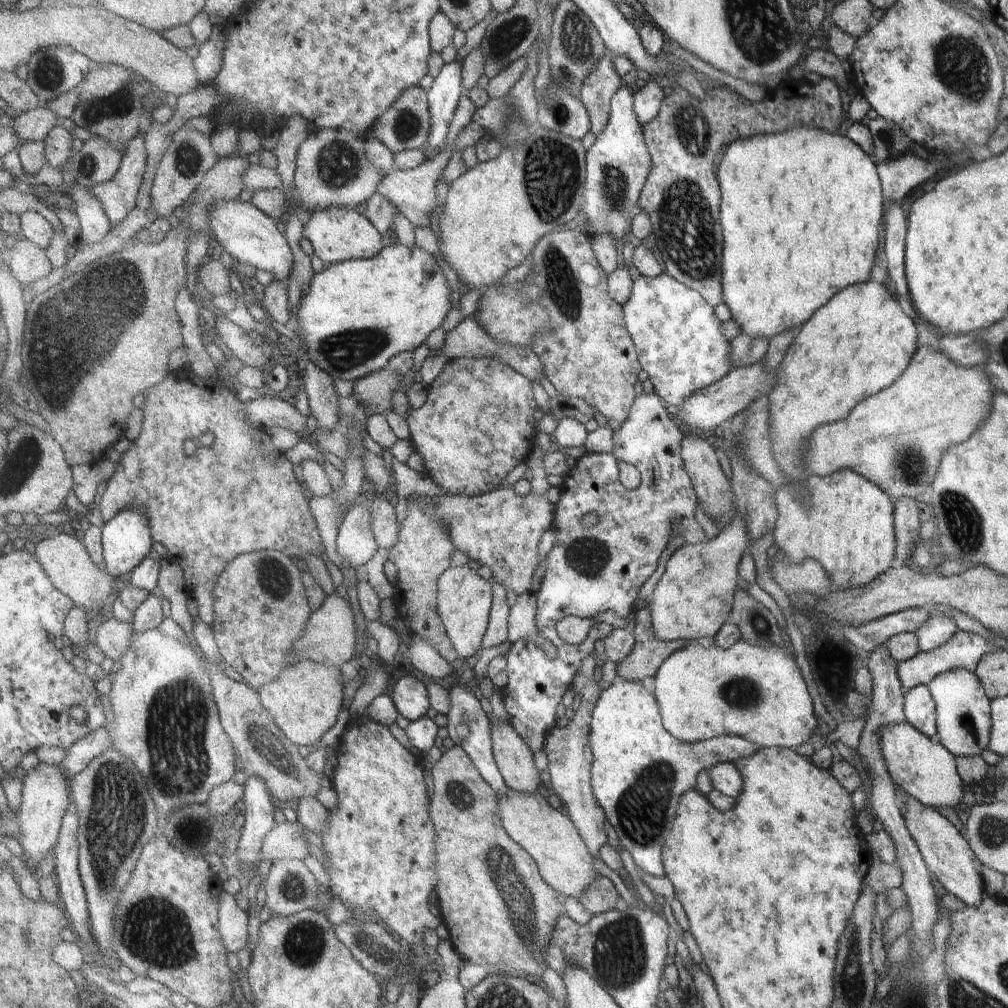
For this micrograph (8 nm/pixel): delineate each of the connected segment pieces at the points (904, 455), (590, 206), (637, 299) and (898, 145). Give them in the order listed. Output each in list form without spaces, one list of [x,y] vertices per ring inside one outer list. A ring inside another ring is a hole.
[[[929,345],[918,346],[895,382],[858,402],[843,420],[814,429],[804,455],[806,472],[826,477],[835,471],[849,469],[882,490],[892,504],[899,499],[918,502],[927,496],[925,488],[933,482],[941,454],[951,444],[967,440],[986,420],[993,393],[982,368],[956,365]]]
[[[623,85],[612,98],[612,111],[610,112],[610,124],[606,132],[600,134],[593,146],[586,154],[586,190],[583,193],[584,205],[582,210],[588,219],[587,234],[591,237],[595,235],[612,235],[621,238],[624,234],[632,230],[632,220],[638,212],[638,202],[642,190],[647,184],[651,171],[654,168],[652,154],[646,143],[644,126],[638,119],[638,114],[634,109],[635,94],[631,92],[629,85]]]
[[[661,273],[657,278],[640,274],[634,280],[631,296],[624,304],[624,311],[625,324],[635,343],[642,370],[648,374],[654,385],[655,394],[673,411],[677,411],[691,394],[713,385],[731,370],[730,343],[723,336],[721,323],[713,314],[713,309],[699,291],[676,281],[669,273]]]
[[[864,116],[859,122],[871,133],[874,157],[878,161],[897,158],[900,154],[908,152],[909,146],[913,144],[894,122],[889,122],[879,116],[876,119]]]

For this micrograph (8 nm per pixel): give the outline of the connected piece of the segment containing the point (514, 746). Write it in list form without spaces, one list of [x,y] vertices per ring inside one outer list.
[[[491,715],[494,755],[508,786],[520,793],[537,793],[541,772],[533,760],[533,751],[514,729],[510,720],[499,721]]]

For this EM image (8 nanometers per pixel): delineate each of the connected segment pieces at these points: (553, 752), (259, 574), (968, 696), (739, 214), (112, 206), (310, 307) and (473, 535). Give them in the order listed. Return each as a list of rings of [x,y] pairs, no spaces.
[[[579,673],[574,678],[572,689],[580,695],[581,703],[575,713],[569,714],[570,722],[566,727],[555,727],[548,734],[543,750],[547,753],[550,762],[547,771],[551,776],[552,788],[559,796],[564,811],[578,827],[579,834],[582,834],[591,854],[597,858],[600,856],[602,846],[606,845],[607,840],[609,840],[605,834],[605,820],[608,818],[606,810],[603,810],[599,804],[592,783],[594,750],[590,743],[590,732],[593,710],[604,690],[595,682],[593,677],[589,678],[584,673]]]
[[[263,550],[235,558],[235,562],[227,565],[214,590],[214,609],[216,615],[212,628],[225,665],[231,666],[257,692],[278,681],[287,669],[301,661],[295,656],[294,648],[296,641],[306,632],[313,608],[302,579],[302,572],[291,557],[281,552]]]
[[[954,668],[934,676],[926,685],[936,712],[937,742],[954,757],[981,756],[990,733],[990,701],[973,672]]]
[[[797,127],[783,134],[753,135],[739,140],[735,135],[733,144],[723,152],[719,162],[719,186],[723,186],[723,218],[719,218],[719,224],[723,226],[722,302],[731,314],[730,319],[745,336],[752,339],[769,339],[787,330],[794,331],[836,292],[870,280],[869,271],[874,265],[884,198],[875,164],[851,139],[815,127]]]
[[[138,134],[126,143],[123,155],[122,165],[120,166],[119,172],[115,175],[115,178],[109,182],[99,183],[92,187],[95,196],[104,204],[104,209],[113,224],[125,220],[132,208],[141,205],[138,196],[140,195],[141,185],[144,181],[148,163],[148,150],[146,149],[146,142],[144,141],[143,135]]]
[[[388,242],[386,247],[376,257],[372,259],[355,259],[345,261],[339,264],[324,266],[320,272],[314,273],[312,278],[311,290],[303,295],[301,304],[296,312],[293,312],[293,323],[290,325],[296,334],[295,345],[299,350],[299,359],[304,356],[304,359],[309,357],[314,363],[317,363],[319,368],[322,368],[327,374],[330,374],[334,380],[351,380],[357,381],[360,378],[366,377],[368,374],[375,373],[378,370],[385,369],[389,366],[390,360],[401,354],[402,352],[419,352],[425,347],[425,340],[429,338],[429,334],[433,333],[437,328],[443,326],[445,318],[451,312],[451,288],[447,282],[447,276],[443,274],[443,268],[437,264],[435,256],[421,250],[415,244],[411,248],[403,246],[398,242]]]
[[[505,486],[476,497],[451,494],[430,497],[412,493],[405,497],[406,503],[407,498],[411,507],[416,507],[419,511],[426,513],[433,523],[442,525],[454,547],[465,553],[469,561],[473,560],[479,566],[487,566],[492,573],[492,581],[497,581],[507,590],[513,590],[517,596],[531,592],[531,580],[533,580],[535,568],[539,566],[539,542],[543,538],[543,532],[554,528],[555,493],[540,495],[532,490],[530,493],[520,494],[513,486]]]

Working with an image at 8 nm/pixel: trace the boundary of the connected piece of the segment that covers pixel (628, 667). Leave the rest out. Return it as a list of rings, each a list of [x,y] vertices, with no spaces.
[[[651,602],[636,611],[634,635],[637,638],[634,649],[625,661],[618,663],[623,680],[640,681],[654,677],[662,664],[678,650],[691,643],[688,640],[664,641],[658,637],[649,608]]]

